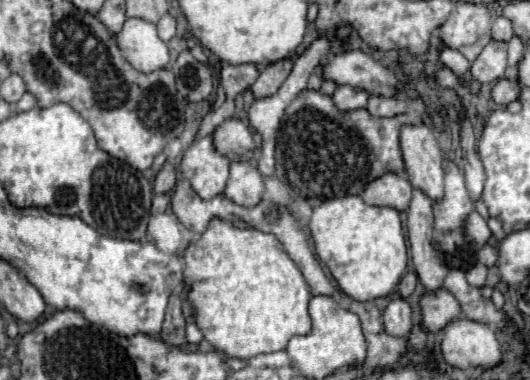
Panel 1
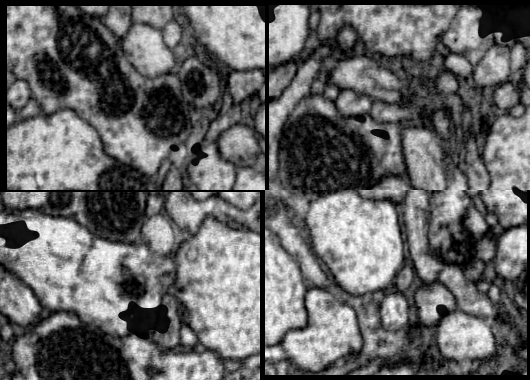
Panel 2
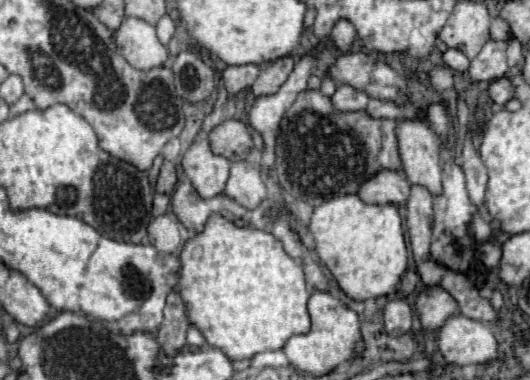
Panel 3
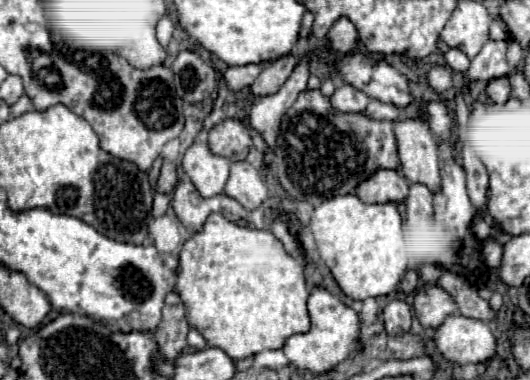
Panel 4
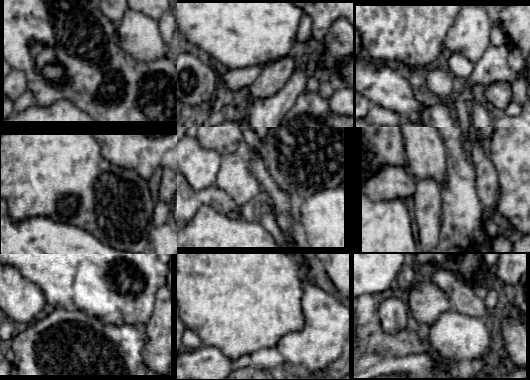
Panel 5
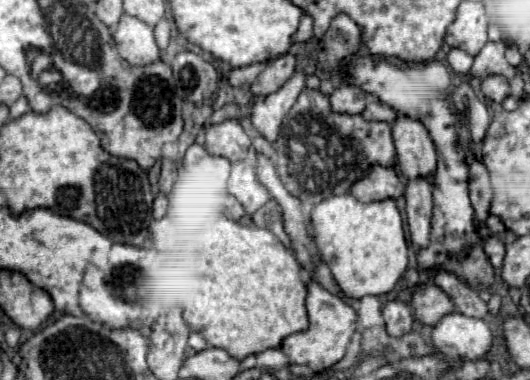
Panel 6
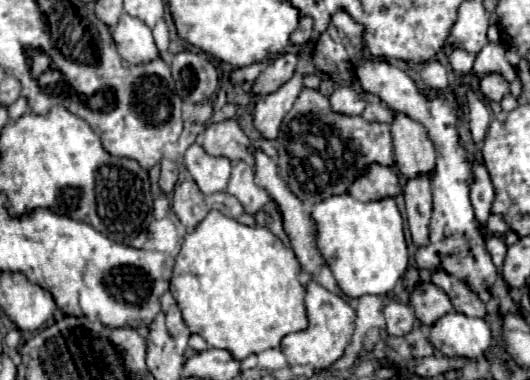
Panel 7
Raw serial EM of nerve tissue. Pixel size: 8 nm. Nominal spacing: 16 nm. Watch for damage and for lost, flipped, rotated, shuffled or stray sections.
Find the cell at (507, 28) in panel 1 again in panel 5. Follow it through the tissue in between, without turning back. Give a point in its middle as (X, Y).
(500, 36)

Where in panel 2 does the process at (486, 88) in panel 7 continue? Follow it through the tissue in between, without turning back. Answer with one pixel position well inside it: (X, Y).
(508, 96)

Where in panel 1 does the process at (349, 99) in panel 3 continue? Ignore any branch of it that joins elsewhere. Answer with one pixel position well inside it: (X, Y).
(346, 98)

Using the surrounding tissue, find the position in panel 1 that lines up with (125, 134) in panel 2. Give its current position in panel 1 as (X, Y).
(119, 129)

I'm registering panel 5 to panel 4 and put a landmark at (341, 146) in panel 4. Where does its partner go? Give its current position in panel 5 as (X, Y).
(331, 139)

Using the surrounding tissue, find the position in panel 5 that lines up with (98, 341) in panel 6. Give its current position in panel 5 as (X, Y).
(91, 335)

